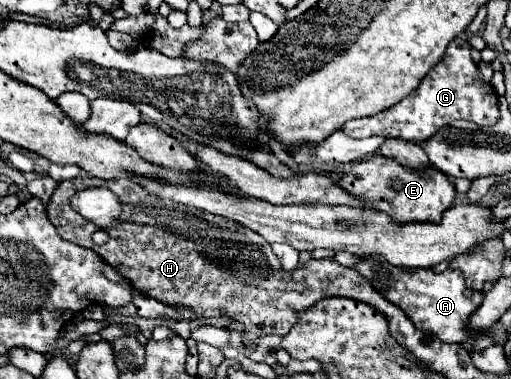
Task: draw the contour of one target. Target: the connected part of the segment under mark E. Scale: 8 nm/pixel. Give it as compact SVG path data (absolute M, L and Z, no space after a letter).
M375 155L371 159L365 159L357 163L345 177L339 181L343 189L347 189L351 195L361 197L367 201L367 207L373 207L377 211L385 211L395 221L409 223L409 221L433 221L439 223L445 209L453 205L455 199L455 185L449 181L449 177L429 165L427 169L407 169L399 165L393 157Z

